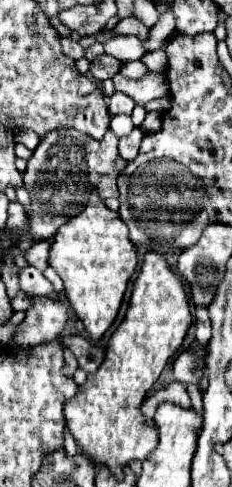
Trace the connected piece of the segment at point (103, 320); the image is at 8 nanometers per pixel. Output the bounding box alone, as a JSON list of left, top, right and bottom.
[48,189,138,343]

